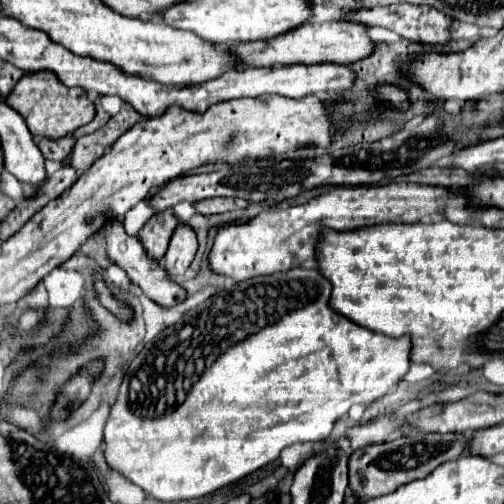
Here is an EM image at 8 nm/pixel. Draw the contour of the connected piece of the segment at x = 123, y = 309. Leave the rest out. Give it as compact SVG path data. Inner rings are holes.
M100 277L96 279L96 289L98 289L98 293L100 293L100 301L102 301L114 315L118 315L118 317L124 319L124 321L128 321L128 319L132 317L132 309L126 307L124 303L116 301L116 299L110 295L110 291L106 289L106 285L104 285L104 281L102 281Z

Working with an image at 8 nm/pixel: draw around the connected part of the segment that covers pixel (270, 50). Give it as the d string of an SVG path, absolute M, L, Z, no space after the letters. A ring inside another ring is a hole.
M332 21L332 23L304 23L286 35L278 35L278 39L270 41L250 41L228 47L234 51L246 67L270 67L270 65L292 65L292 63L354 63L358 59L368 57L374 51L374 43L364 31L364 25L350 21Z

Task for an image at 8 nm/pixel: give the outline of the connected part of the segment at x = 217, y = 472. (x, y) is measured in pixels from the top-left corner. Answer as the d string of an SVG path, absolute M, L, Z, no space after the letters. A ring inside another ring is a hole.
M290 269L284 273L254 277L246 281L238 281L228 289L222 289L220 293L212 295L204 303L196 305L188 313L182 315L182 319L170 327L166 327L158 339L152 339L144 345L140 355L130 363L128 373L124 375L124 381L118 391L118 399L110 411L110 417L104 427L104 443L106 443L106 461L112 469L122 473L128 481L136 483L146 491L146 495L158 499L158 501L182 501L182 499L198 499L208 493L214 493L220 487L226 487L252 471L272 463L278 459L280 451L292 443L306 443L306 441L324 441L328 439L332 425L338 417L342 417L354 403L374 403L376 399L384 397L390 387L394 387L402 375L410 369L410 339L390 339L382 333L374 333L366 327L360 327L352 323L350 319L338 315L330 309L330 283L318 273L318 269ZM180 393L186 395L184 403L180 403Z

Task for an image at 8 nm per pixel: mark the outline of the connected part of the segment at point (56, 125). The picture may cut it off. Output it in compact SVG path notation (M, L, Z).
M48 71L24 75L4 101L24 117L32 135L40 135L48 139L60 139L60 137L66 137L68 133L74 133L78 127L90 123L96 113L94 103L90 99L84 99L80 89L62 85Z

